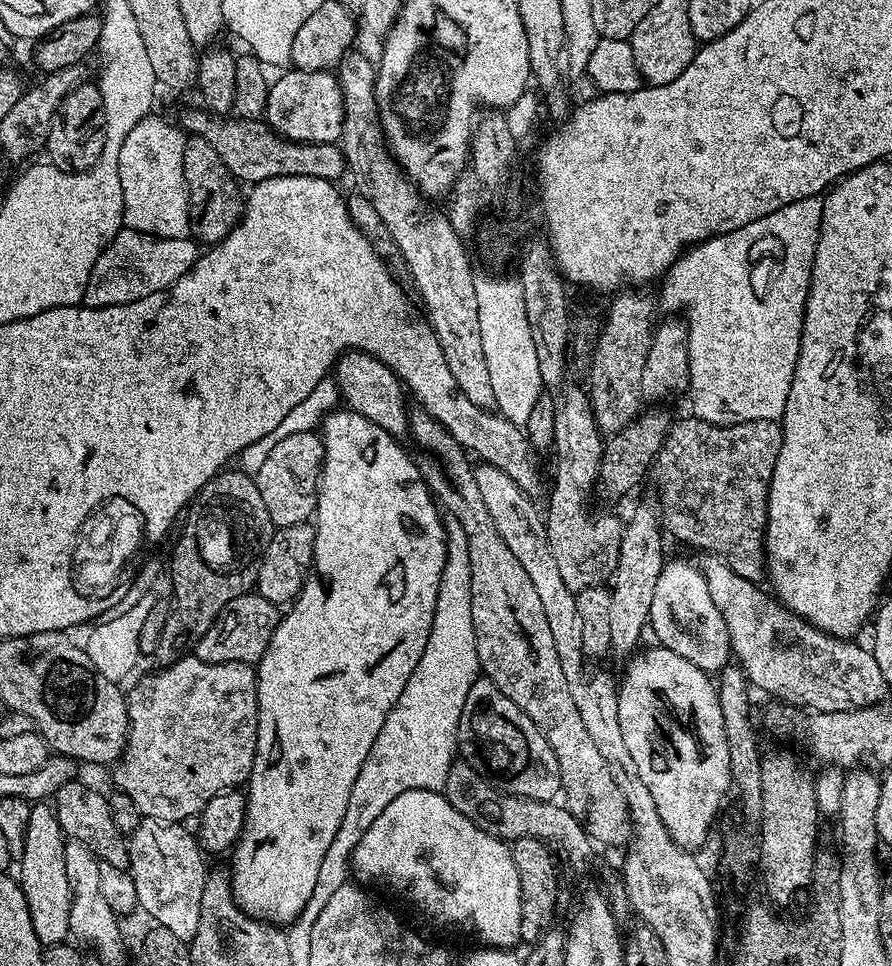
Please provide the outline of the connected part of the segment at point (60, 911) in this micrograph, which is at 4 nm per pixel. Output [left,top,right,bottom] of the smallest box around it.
[18,803,72,946]

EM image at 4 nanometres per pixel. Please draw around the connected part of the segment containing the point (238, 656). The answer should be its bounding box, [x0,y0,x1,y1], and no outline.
[194,594,277,665]

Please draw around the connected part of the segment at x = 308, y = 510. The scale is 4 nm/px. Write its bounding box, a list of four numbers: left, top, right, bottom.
[254,431,324,528]

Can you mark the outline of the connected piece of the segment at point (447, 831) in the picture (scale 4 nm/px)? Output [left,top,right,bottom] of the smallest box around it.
[350,788,522,949]

